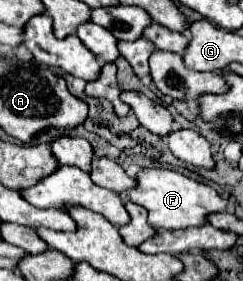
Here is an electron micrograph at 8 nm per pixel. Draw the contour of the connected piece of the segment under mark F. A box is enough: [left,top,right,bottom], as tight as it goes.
[120,168,226,230]

